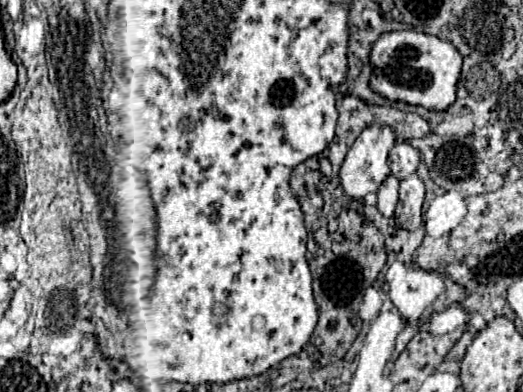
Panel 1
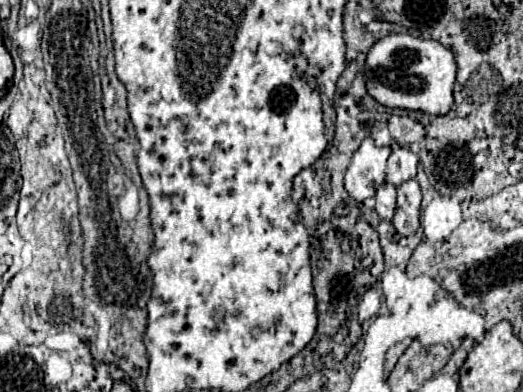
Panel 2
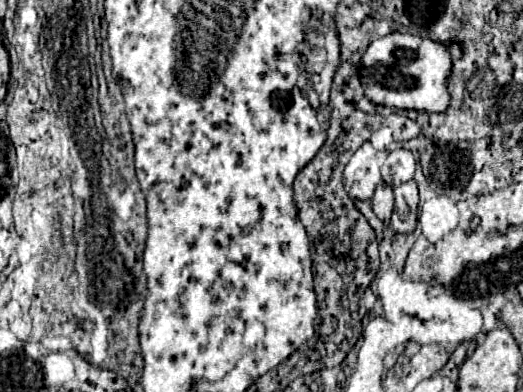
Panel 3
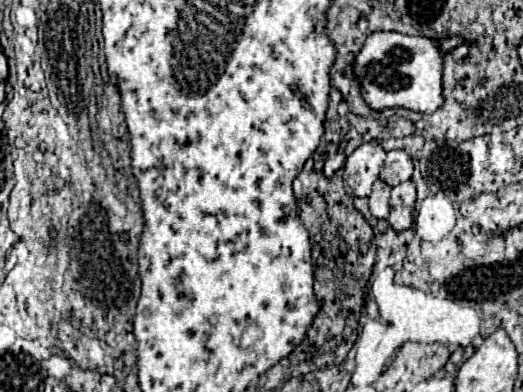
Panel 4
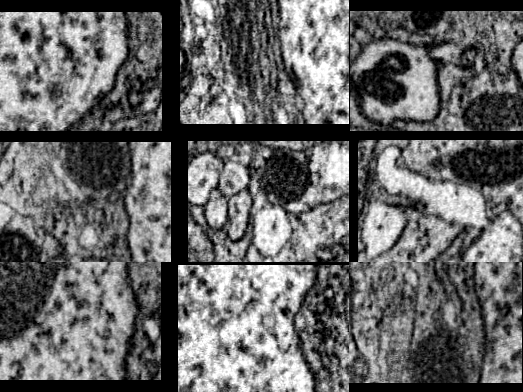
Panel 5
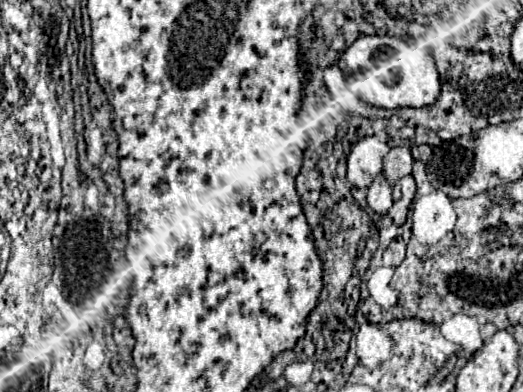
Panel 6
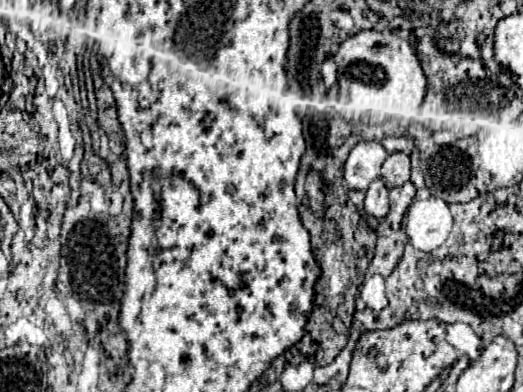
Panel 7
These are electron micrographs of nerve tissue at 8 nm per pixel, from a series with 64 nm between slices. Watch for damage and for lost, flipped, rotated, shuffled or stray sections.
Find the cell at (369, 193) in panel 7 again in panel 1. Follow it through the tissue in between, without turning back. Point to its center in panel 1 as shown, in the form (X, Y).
(388, 194)

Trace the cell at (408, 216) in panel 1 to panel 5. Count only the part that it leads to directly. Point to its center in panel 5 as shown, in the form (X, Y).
(239, 207)

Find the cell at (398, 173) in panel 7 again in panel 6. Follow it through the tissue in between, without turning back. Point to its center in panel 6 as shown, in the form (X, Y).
(398, 164)

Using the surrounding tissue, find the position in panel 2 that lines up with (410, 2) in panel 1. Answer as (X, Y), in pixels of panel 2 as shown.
(411, 7)

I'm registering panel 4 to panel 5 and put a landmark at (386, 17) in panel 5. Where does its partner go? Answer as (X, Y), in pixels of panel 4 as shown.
(385, 7)

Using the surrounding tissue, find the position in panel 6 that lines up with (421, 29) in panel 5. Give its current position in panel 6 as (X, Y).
(415, 24)

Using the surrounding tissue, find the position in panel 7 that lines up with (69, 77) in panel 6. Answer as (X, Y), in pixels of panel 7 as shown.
(79, 74)

